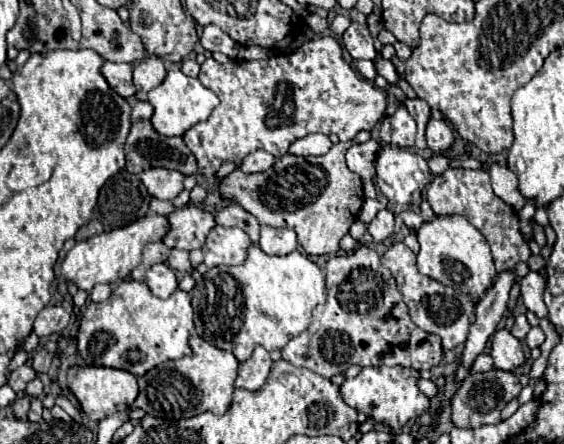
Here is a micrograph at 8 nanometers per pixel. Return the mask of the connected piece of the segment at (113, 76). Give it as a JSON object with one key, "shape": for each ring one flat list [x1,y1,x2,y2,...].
{"shape":[[107,61,101,67,101,73,105,75,111,89,117,91,125,99,135,97,135,85,131,81,131,71,133,71,131,63,111,63,111,61]]}

